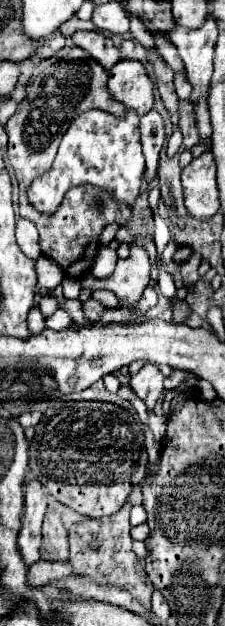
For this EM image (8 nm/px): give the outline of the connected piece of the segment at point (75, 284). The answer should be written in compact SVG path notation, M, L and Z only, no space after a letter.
M65 276L61 285L65 298L78 299L82 289L79 280Z

